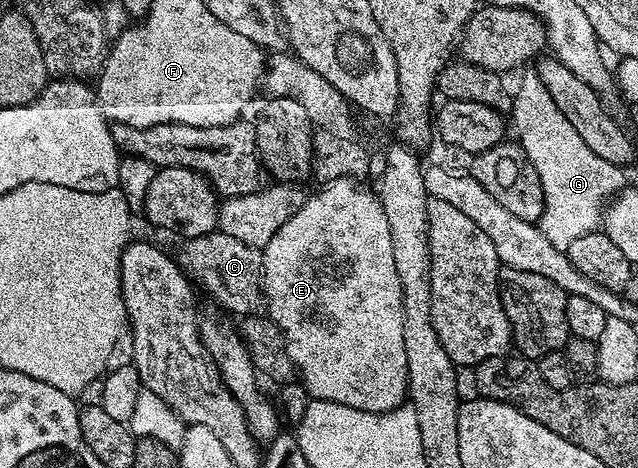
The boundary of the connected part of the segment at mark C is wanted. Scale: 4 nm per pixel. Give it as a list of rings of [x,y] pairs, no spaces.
[[[214,230],[207,235],[188,237],[177,254],[182,271],[192,281],[213,296],[217,304],[222,304],[229,312],[234,312],[237,318],[244,318],[260,313],[263,308],[262,293],[262,251],[236,240],[220,230]]]

